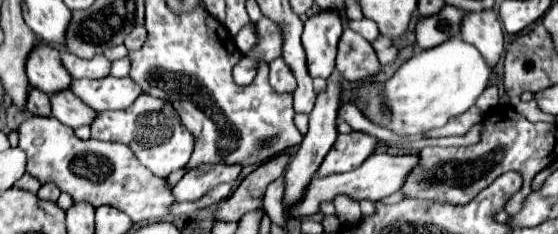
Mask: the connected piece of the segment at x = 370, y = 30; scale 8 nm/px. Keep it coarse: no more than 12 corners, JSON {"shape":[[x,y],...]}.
{"shape":[[370,19],[352,21],[350,29],[370,43],[380,35]]}

